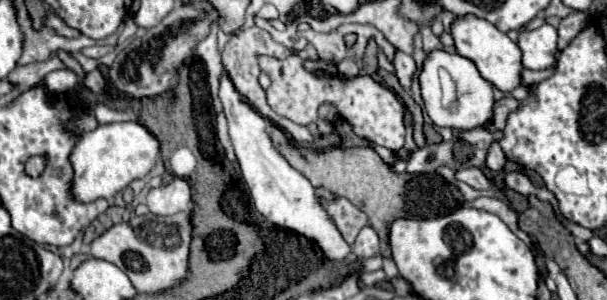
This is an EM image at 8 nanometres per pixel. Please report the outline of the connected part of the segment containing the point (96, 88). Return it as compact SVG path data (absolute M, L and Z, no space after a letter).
M91 71L81 79L81 85L93 93L99 93L105 89L105 77L101 75L101 71Z

